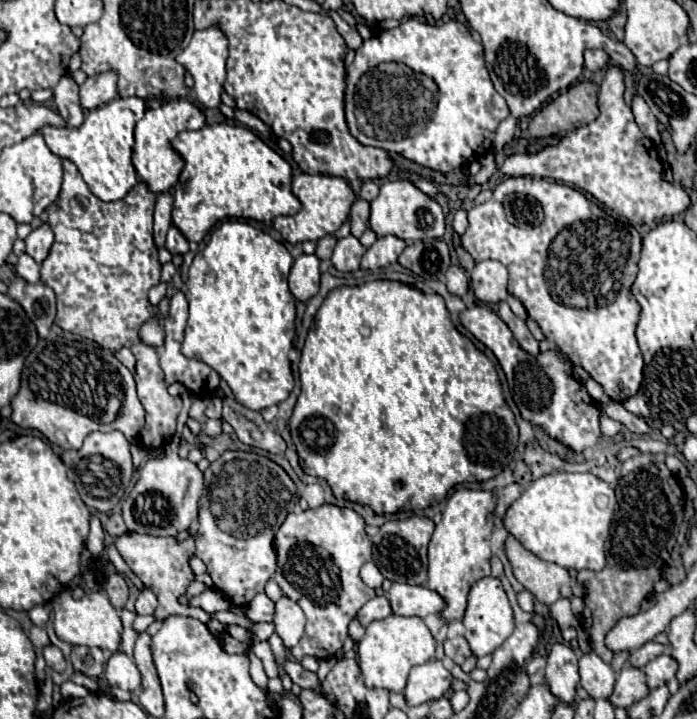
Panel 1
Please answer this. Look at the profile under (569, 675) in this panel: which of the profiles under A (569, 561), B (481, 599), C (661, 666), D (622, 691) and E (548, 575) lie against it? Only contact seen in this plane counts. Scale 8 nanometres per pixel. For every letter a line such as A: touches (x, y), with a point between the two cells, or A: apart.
A: apart
B: apart
C: apart
D: apart
E: apart

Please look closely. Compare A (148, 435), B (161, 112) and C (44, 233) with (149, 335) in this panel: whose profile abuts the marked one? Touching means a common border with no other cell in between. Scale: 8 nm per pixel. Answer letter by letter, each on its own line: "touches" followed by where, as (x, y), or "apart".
A: touches (147, 344)
B: apart
C: apart

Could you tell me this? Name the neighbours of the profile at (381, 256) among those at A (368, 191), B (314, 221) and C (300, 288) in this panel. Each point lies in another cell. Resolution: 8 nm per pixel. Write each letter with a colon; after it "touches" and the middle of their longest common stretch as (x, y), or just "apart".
A: apart
B: apart
C: apart

